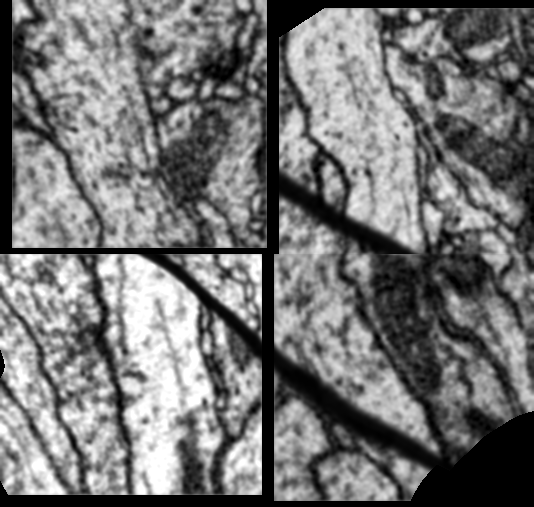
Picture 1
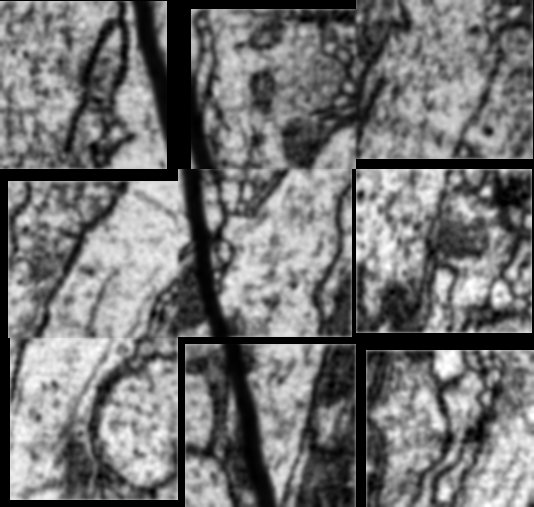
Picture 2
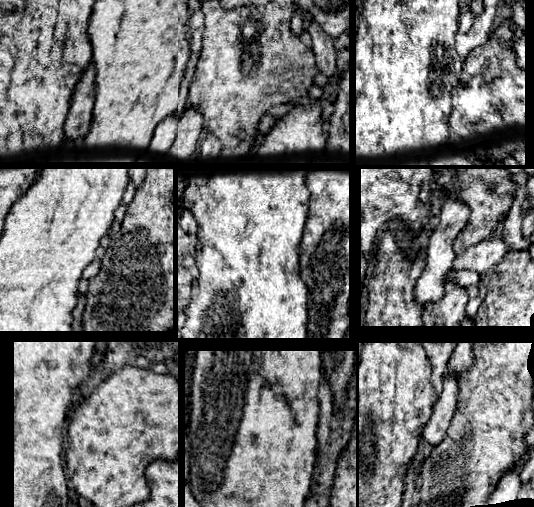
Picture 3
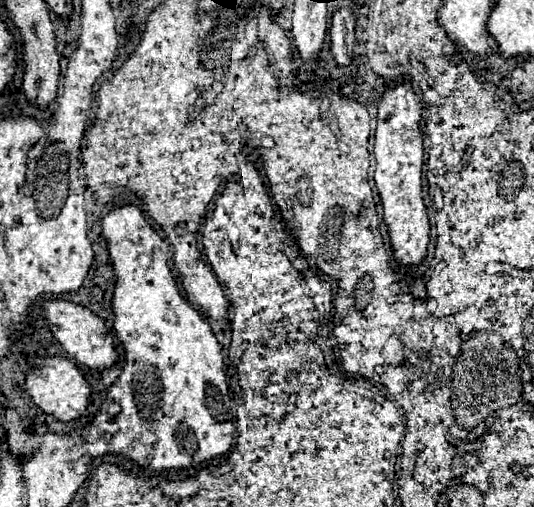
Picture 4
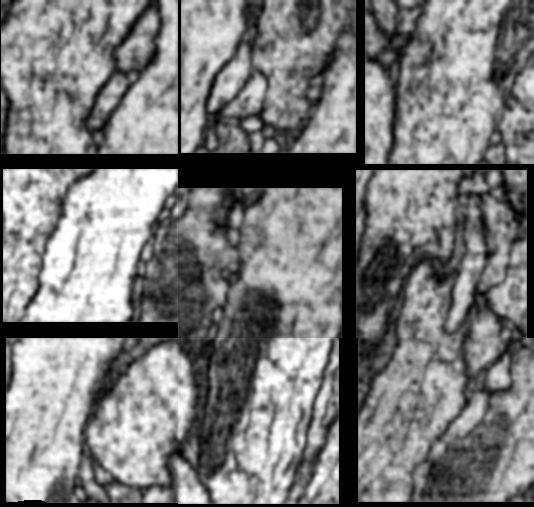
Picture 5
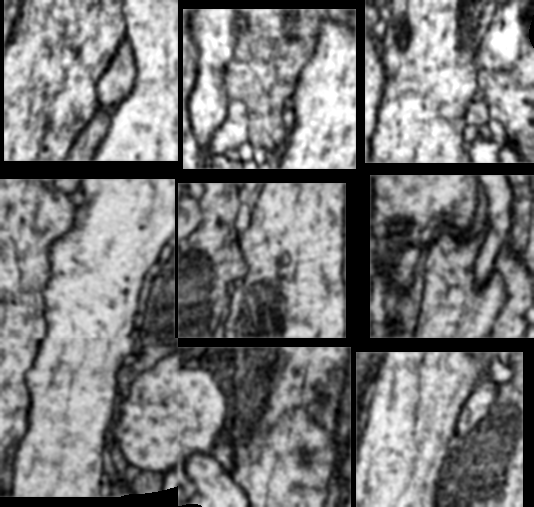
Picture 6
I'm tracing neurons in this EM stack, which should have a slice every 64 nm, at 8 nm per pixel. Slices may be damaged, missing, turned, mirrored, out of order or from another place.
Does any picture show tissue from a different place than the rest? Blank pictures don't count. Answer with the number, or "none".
4

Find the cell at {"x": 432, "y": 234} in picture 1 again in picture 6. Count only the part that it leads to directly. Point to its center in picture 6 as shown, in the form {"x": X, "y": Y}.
{"x": 215, "y": 22}

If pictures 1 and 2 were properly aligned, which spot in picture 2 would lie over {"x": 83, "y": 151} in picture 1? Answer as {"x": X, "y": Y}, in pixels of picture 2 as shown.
{"x": 369, "y": 177}

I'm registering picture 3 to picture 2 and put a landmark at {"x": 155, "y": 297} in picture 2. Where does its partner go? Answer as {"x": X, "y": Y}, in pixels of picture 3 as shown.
{"x": 80, "y": 276}

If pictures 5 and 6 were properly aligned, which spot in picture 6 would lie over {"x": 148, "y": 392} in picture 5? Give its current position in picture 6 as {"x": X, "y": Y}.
{"x": 156, "y": 393}

